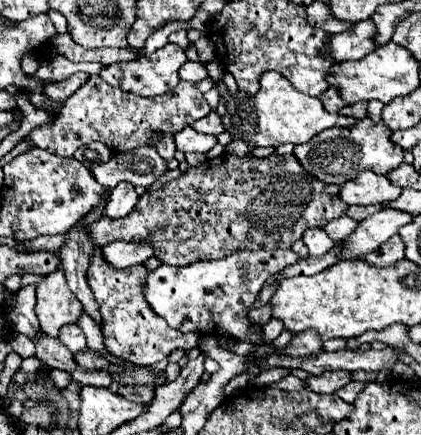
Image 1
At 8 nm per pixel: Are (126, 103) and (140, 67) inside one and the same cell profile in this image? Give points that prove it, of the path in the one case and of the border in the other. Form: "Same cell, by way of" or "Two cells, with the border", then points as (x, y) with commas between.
Two cells, with the border (99, 76), (99, 78), (102, 78), (111, 86), (145, 98), (154, 98), (155, 96), (166, 94), (169, 90), (174, 90), (181, 80)

